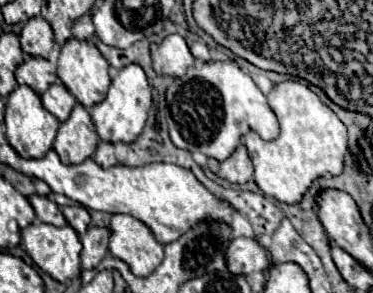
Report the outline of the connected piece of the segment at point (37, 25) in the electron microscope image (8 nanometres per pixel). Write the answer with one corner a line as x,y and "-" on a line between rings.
33,17
23,27
21,35
21,49
33,57
49,57
55,41
49,23
43,17

